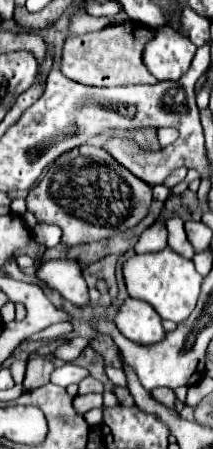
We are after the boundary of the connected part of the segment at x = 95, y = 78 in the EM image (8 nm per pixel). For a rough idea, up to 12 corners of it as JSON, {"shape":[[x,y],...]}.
{"shape":[[135,21],[63,47],[61,71],[93,87],[157,79],[141,61],[153,33]]}

